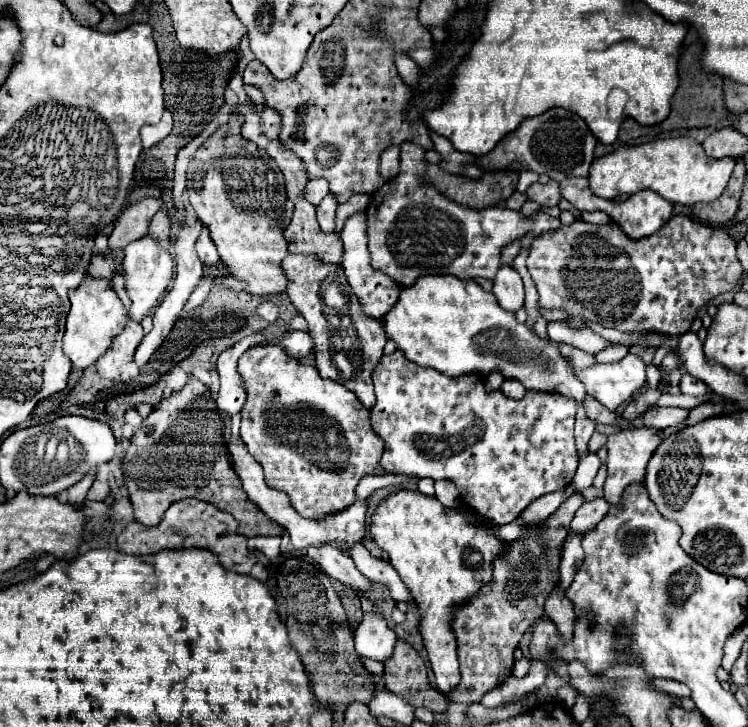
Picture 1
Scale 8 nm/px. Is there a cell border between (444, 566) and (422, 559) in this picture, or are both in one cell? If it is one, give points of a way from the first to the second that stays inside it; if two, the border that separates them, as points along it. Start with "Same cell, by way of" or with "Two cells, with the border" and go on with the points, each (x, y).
Same cell, by way of (430, 554)

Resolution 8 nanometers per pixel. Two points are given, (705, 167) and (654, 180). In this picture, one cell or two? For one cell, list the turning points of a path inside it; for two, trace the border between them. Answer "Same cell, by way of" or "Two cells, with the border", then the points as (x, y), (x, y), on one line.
Same cell, by way of (660, 183)

